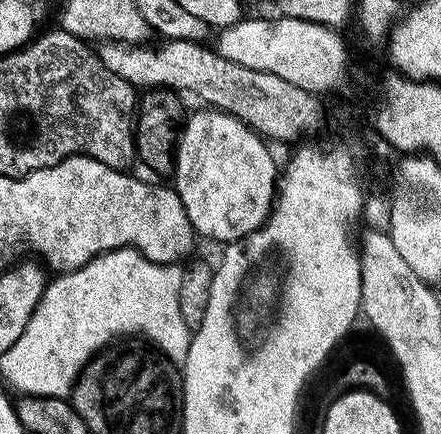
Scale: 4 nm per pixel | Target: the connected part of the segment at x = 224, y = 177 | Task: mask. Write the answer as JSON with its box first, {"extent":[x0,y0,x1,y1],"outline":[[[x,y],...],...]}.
{"extent":[172,110,280,245],"outline":[[[202,110],[206,111],[196,112],[191,119],[189,116],[181,124],[178,146],[174,152],[172,186],[177,191],[195,232],[199,236],[219,239],[219,244],[225,245],[262,228],[276,202],[280,167],[279,164],[274,164],[274,155],[266,148],[267,140],[247,123],[229,115],[227,111]]]}

